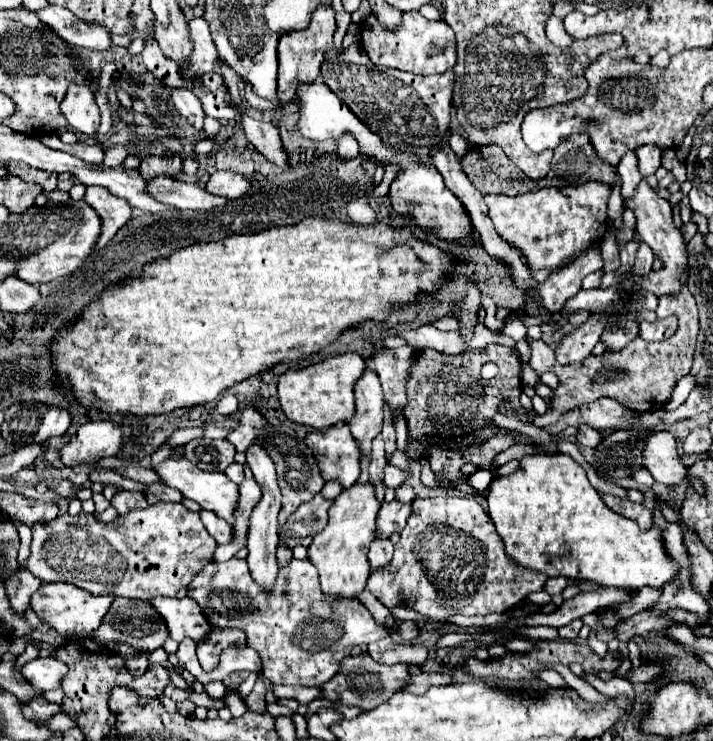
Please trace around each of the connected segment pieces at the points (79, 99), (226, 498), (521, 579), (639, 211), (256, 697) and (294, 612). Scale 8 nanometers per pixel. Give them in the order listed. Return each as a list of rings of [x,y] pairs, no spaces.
[[[70,86],[62,102],[62,114],[68,124],[82,134],[96,134],[100,126],[100,110],[94,100],[94,92],[88,86]]]
[[[166,458],[156,468],[156,472],[160,474],[162,484],[180,490],[184,494],[184,498],[190,498],[190,500],[198,502],[204,510],[210,510],[218,518],[224,518],[230,526],[236,524],[236,502],[238,502],[238,496],[240,496],[240,488],[238,488],[238,484],[228,480],[226,474],[222,474],[222,472],[204,472],[198,466],[194,466],[192,462],[188,462],[186,458],[178,458],[178,460]]]
[[[438,496],[412,502],[412,514],[400,532],[394,558],[384,570],[372,570],[368,590],[386,608],[406,606],[426,616],[430,624],[442,624],[456,614],[508,612],[530,592],[542,590],[546,580],[546,574],[524,568],[504,554],[502,538],[474,498]]]
[[[640,180],[638,184],[638,190],[634,196],[626,198],[626,206],[630,210],[634,210],[636,214],[636,228],[638,228],[638,234],[640,234],[640,240],[644,240],[656,256],[662,258],[664,266],[662,270],[656,270],[656,272],[650,272],[644,280],[642,280],[642,288],[644,290],[650,290],[654,292],[656,296],[662,296],[662,294],[676,294],[680,292],[680,284],[688,278],[688,258],[686,258],[686,244],[684,244],[684,238],[680,234],[680,230],[674,226],[672,222],[672,206],[668,200],[662,200],[658,194],[654,194],[652,186],[648,184],[648,180]]]
[[[258,680],[256,686],[254,686],[254,690],[246,696],[244,702],[246,702],[248,710],[266,712],[266,706],[268,706],[268,702],[266,702],[266,684],[262,680]]]
[[[232,558],[224,564],[208,562],[200,574],[188,584],[186,596],[196,600],[214,628],[240,628],[248,636],[248,646],[254,648],[262,658],[262,674],[272,684],[300,684],[300,686],[322,686],[336,676],[340,660],[350,656],[354,646],[368,646],[370,642],[382,640],[392,634],[392,628],[374,620],[372,612],[358,598],[332,598],[322,594],[318,584],[318,572],[308,560],[292,560],[288,568],[280,568],[272,594],[266,594],[250,576],[246,560]]]

